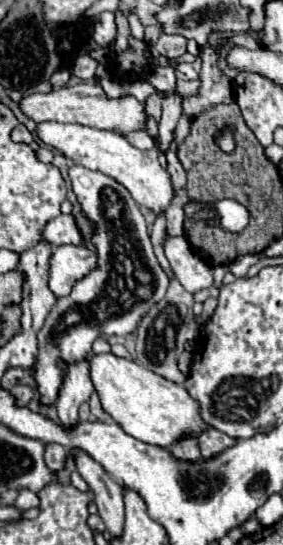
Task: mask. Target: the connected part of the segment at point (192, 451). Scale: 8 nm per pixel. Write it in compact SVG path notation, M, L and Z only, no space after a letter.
M187 438L187 440L177 442L177 446L171 446L169 452L177 460L185 460L185 462L199 462L201 460L201 452L199 452L195 438Z

